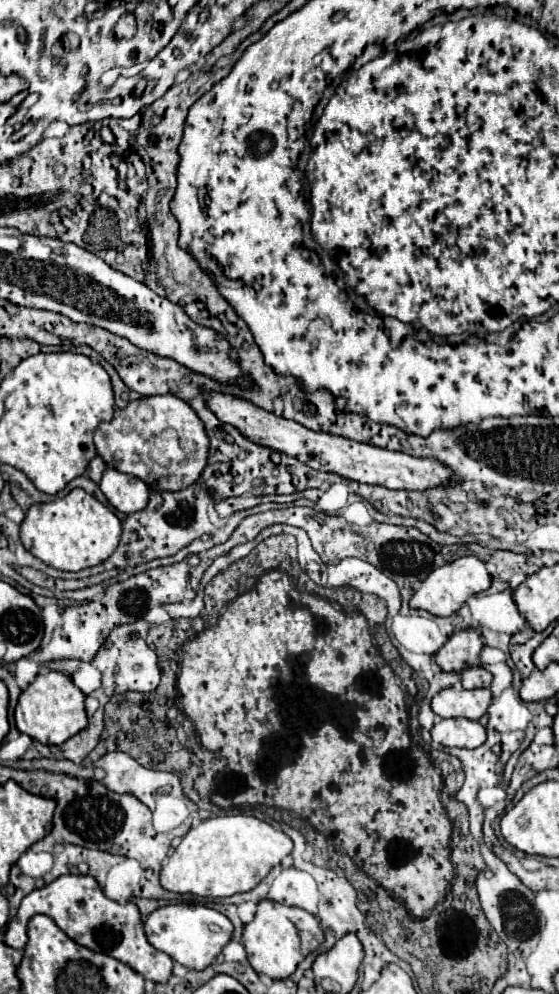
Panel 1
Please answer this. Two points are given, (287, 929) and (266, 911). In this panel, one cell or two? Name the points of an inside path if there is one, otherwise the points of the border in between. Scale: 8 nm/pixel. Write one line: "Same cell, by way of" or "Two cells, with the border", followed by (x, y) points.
Same cell, by way of (277, 922)

